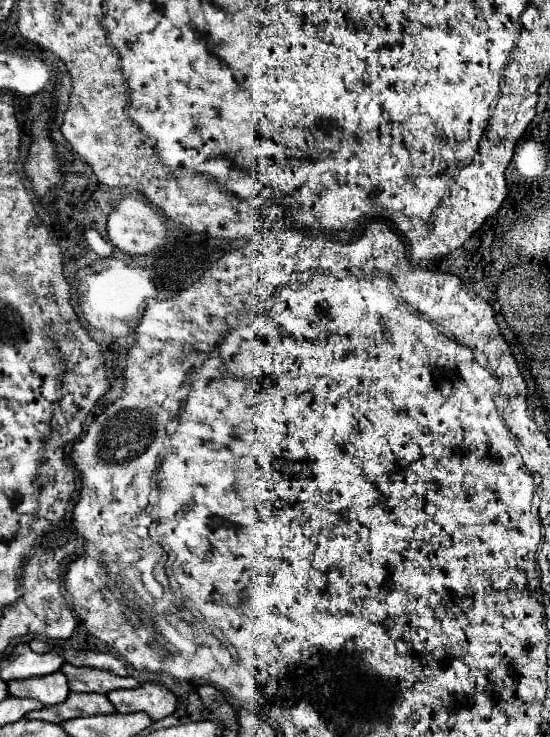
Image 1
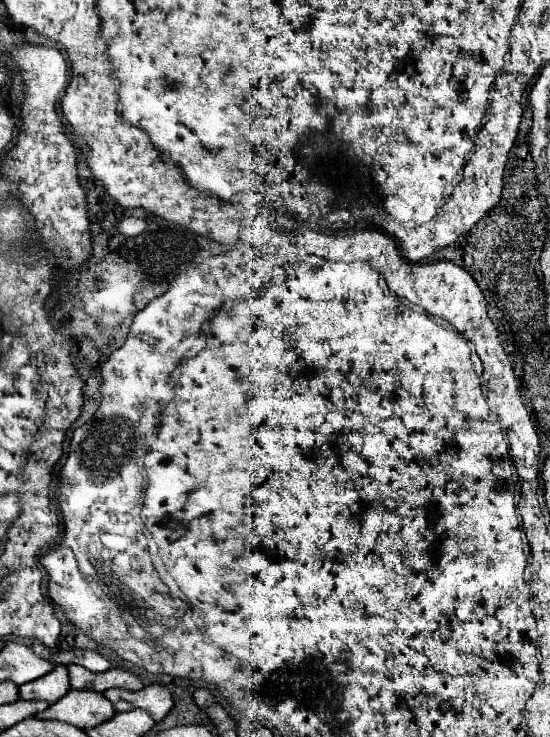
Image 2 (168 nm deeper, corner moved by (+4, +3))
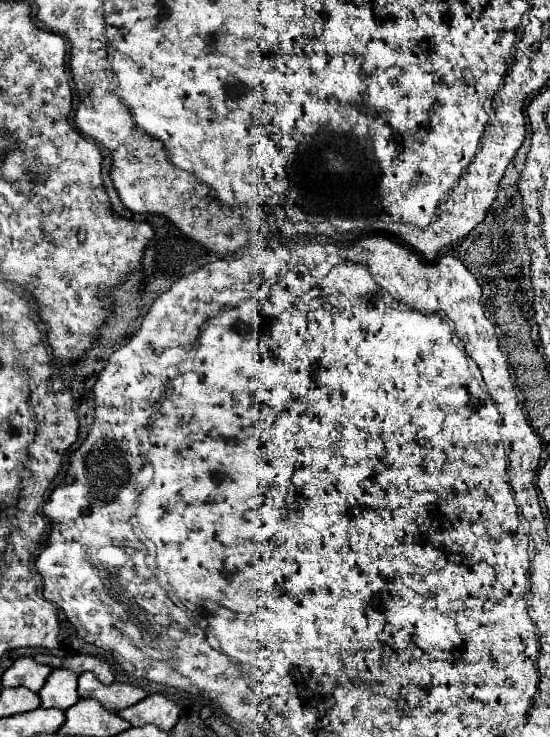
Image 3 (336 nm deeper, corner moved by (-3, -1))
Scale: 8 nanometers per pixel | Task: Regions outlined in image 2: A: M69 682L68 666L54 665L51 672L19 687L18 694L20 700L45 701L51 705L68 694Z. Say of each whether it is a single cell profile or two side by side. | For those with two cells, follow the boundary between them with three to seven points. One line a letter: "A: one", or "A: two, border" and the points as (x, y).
A: one

